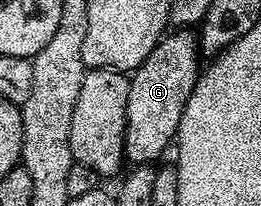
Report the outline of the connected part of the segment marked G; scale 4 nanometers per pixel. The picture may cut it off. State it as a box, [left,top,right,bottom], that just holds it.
[123,28,201,166]

